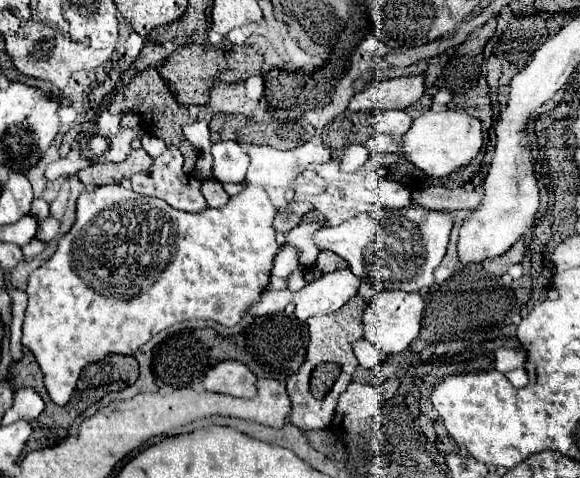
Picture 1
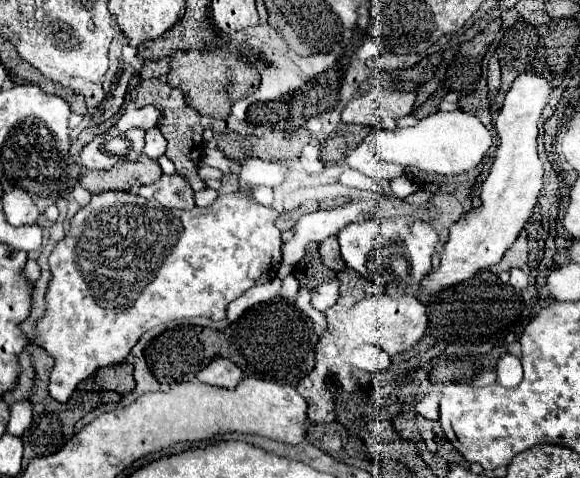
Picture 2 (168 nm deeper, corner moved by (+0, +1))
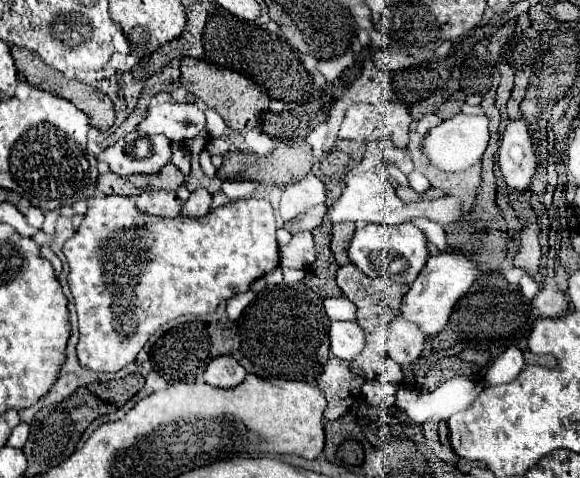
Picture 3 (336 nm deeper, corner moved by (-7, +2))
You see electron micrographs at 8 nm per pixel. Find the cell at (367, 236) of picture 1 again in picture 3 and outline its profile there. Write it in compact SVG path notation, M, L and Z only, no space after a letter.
M366 224L354 232L348 256L356 268L360 268L366 276L390 276L396 282L412 284L420 270L428 260L426 236L414 224L398 224L398 226L382 226L382 224Z

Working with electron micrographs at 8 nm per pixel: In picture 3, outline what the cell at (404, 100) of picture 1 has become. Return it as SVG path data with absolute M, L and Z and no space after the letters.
M354 104L344 116L338 138L358 142L390 140L396 148L406 148L410 122L412 118L404 104Z

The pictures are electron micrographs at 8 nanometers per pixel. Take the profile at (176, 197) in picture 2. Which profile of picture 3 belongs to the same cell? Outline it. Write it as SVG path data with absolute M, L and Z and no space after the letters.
M144 190L136 196L136 206L140 212L146 212L150 216L174 218L182 208L182 200L176 196L176 192Z

